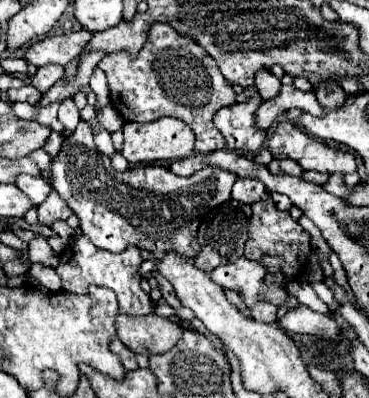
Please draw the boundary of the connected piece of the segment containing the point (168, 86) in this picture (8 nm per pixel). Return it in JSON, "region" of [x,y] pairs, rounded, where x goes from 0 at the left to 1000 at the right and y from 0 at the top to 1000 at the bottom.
{"region":[[[453,58],[404,68],[398,103],[371,138],[295,133],[268,158],[268,173],[295,198],[301,264],[339,304],[404,309],[431,294],[480,294],[501,304],[534,339],[523,384],[572,384],[610,369],[604,339],[577,314],[577,289],[599,269],[637,259],[626,209],[599,188],[588,158],[523,98],[485,88]]]}

